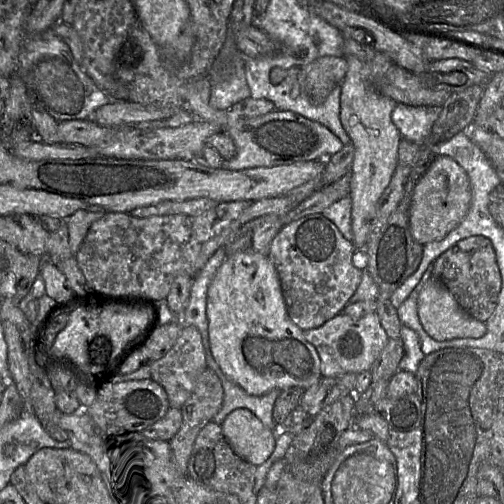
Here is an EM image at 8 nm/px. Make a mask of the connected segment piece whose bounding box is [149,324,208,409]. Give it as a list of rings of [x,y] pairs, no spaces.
[[[183,325],[171,350],[162,358],[152,361],[149,367],[151,378],[165,389],[170,408],[180,409],[193,392],[199,375],[208,367],[199,330],[193,325]]]

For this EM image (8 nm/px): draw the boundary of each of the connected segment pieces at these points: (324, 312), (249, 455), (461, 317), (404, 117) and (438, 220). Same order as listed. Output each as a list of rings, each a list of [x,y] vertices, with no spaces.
[[[322,213],[295,220],[275,236],[269,258],[279,275],[288,315],[301,330],[318,328],[343,312],[363,274],[353,265],[355,253],[354,244]]]
[[[247,409],[232,411],[221,424],[221,428],[233,451],[240,458],[254,466],[262,465],[275,449],[273,431],[265,428],[260,420]]]
[[[433,276],[419,293],[418,315],[424,330],[437,341],[481,338],[487,330],[486,322],[466,313],[446,286]]]
[[[398,103],[392,111],[391,118],[401,138],[423,143],[430,135],[440,112],[439,106],[411,106]]]
[[[437,155],[412,192],[409,224],[412,236],[420,244],[438,241],[457,227],[469,211],[472,190],[466,171],[451,157]]]

